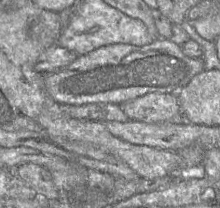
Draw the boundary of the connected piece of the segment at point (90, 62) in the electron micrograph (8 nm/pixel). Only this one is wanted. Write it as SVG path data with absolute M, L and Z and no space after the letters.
M156 38L145 46L112 44L79 56L74 62L45 75L48 94L59 103L86 105L112 103L121 105L147 93L177 92L204 69L203 58L184 55L182 47L165 38Z

